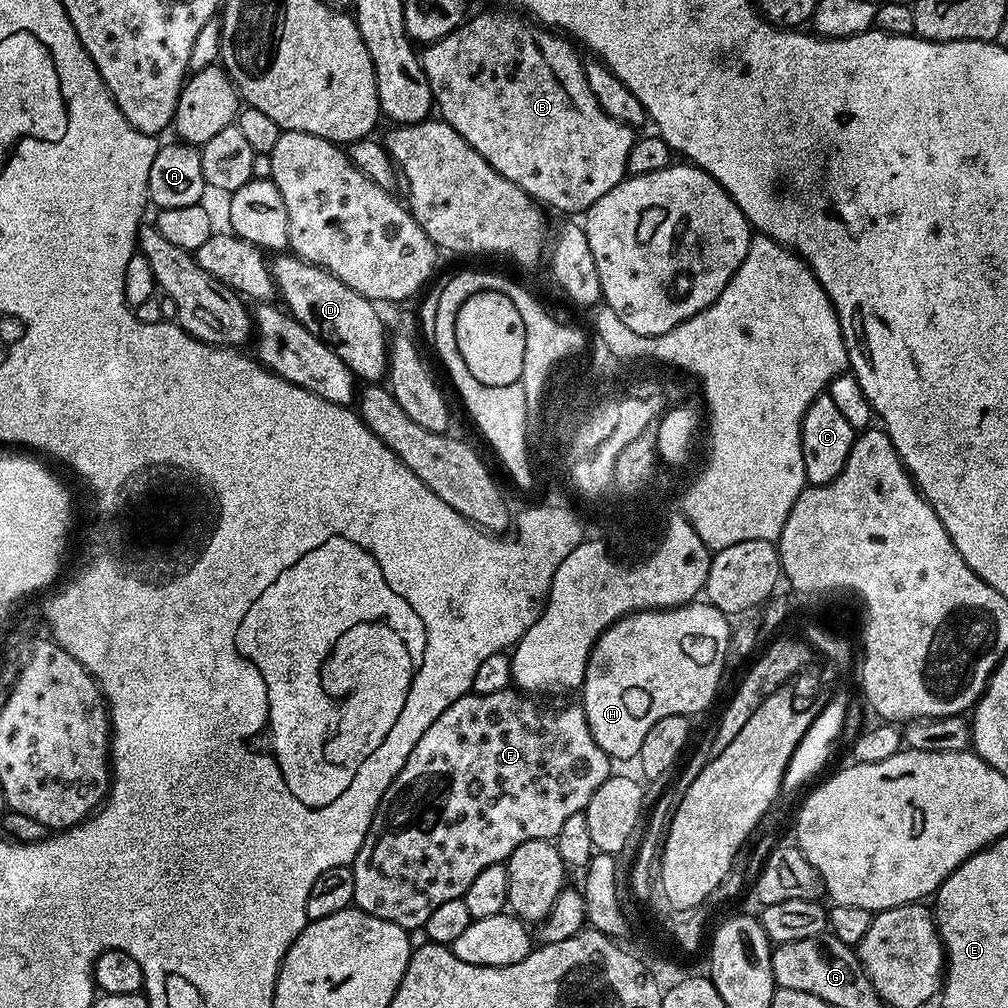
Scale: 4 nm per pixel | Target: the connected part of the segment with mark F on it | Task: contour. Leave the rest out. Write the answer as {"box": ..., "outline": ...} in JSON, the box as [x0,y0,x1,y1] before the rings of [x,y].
{"box":[350,687,613,930],"outline":[[[506,687],[502,691],[494,694],[469,694],[458,698],[418,738],[418,746],[410,750],[410,758],[402,766],[402,770],[390,782],[374,818],[370,822],[370,830],[358,850],[355,860],[350,867],[354,874],[354,904],[361,908],[366,914],[374,914],[374,918],[382,918],[386,922],[394,922],[398,926],[409,930],[423,929],[426,918],[438,910],[438,906],[443,906],[445,902],[454,902],[463,900],[466,890],[470,890],[470,882],[486,870],[486,866],[495,864],[504,864],[522,842],[531,840],[552,840],[558,830],[574,814],[583,812],[584,807],[594,798],[594,790],[606,782],[606,778],[613,775],[613,761],[604,753],[602,746],[594,742],[594,734],[586,722],[586,714],[583,707],[576,708],[548,708],[544,709],[542,705],[535,704],[535,699],[529,698],[525,693],[519,690],[513,690]]]}

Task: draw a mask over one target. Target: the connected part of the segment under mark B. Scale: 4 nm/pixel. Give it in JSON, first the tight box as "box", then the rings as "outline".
{"box":[419,11,634,214],"outline":[[[507,11],[480,12],[473,20],[472,17],[465,19],[459,28],[446,34],[446,38],[435,40],[419,53],[420,65],[423,66],[426,78],[430,82],[435,111],[438,113],[439,119],[446,121],[454,130],[458,130],[458,134],[462,134],[462,138],[466,138],[466,142],[470,142],[470,146],[474,146],[474,150],[478,150],[478,154],[482,154],[482,158],[486,158],[486,162],[491,168],[498,170],[498,174],[502,174],[502,178],[514,182],[514,186],[521,188],[526,195],[541,205],[549,206],[548,204],[550,204],[560,212],[583,214],[588,211],[590,206],[594,206],[594,202],[598,202],[598,198],[602,198],[602,194],[606,194],[610,188],[618,186],[626,179],[634,130],[629,124],[623,124],[610,118],[610,114],[606,114],[606,110],[602,110],[598,106],[598,98],[594,98],[594,94],[590,94],[590,86],[586,82],[582,56],[572,49],[574,44],[571,39],[562,39],[559,31],[543,27],[536,22],[530,23],[529,17],[519,11]]]}

